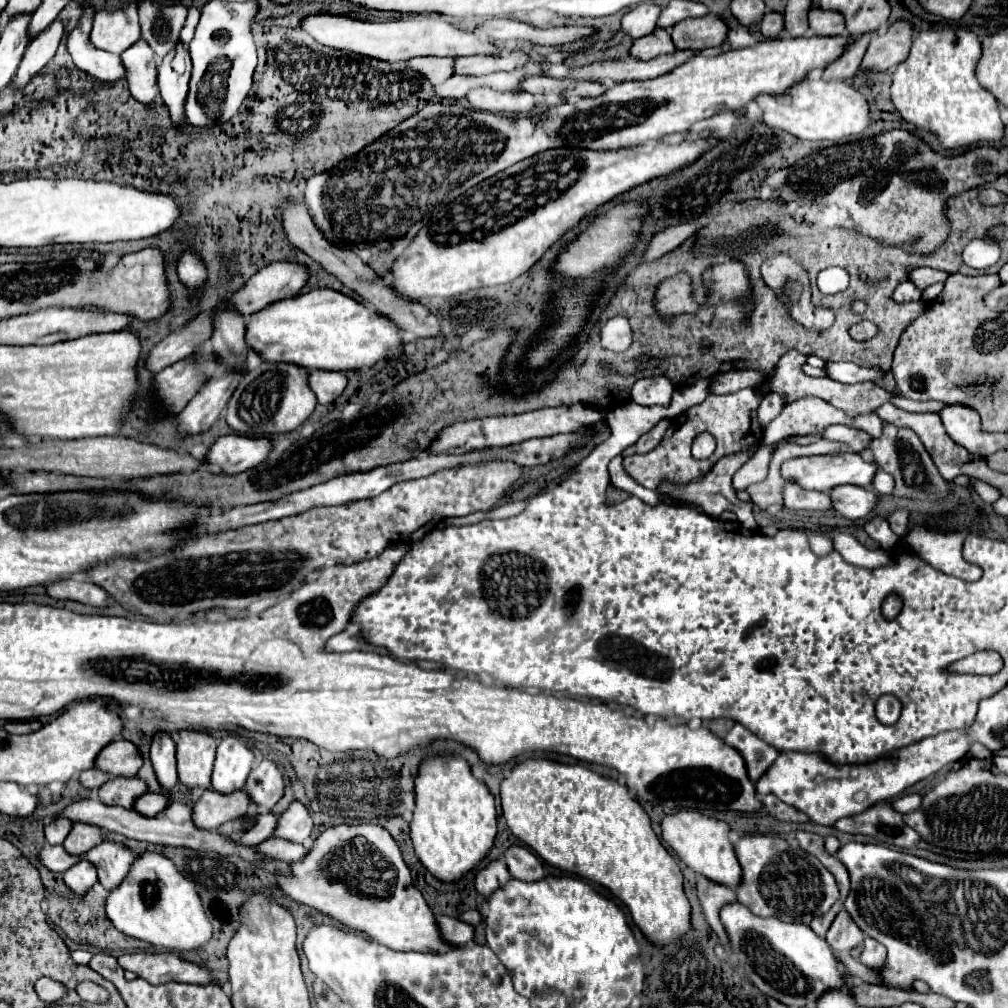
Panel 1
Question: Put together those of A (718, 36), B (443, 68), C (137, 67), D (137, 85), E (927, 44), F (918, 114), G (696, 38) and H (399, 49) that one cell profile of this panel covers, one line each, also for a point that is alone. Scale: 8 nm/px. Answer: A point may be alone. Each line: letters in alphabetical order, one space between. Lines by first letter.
A G
B
C D
E F
H

